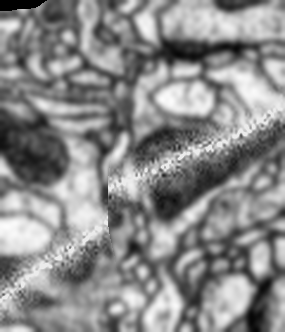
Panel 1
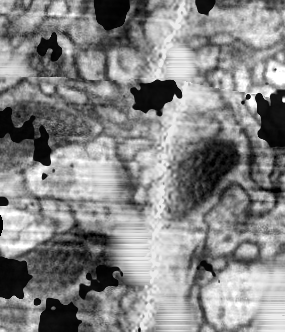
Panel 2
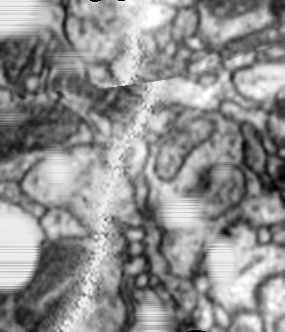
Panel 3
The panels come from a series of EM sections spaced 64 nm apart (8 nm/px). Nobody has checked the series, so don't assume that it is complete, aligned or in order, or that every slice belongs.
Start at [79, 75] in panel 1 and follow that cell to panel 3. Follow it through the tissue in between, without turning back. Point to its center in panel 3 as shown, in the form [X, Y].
[99, 78]

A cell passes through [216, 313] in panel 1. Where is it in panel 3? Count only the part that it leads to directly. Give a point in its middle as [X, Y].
[247, 265]

